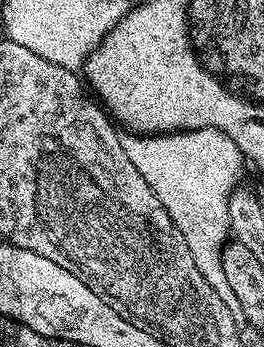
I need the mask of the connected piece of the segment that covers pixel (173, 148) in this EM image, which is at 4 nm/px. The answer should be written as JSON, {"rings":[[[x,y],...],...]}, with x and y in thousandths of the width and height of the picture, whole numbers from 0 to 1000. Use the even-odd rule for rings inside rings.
{"rings":[[[765,369],[727,380],[640,380],[629,386],[466,386],[455,389],[458,432],[489,444],[489,467],[519,478],[534,513],[564,524],[564,536],[595,559],[610,594],[655,628],[670,663],[701,686],[701,709],[716,709],[716,732],[731,732],[731,755],[746,755],[746,778],[777,790],[777,813],[822,836],[822,859],[852,870],[852,882],[894,885],[890,853],[867,836],[867,813],[852,813],[852,790],[837,772],[837,732],[867,692],[867,648],[860,643],[860,573],[890,542],[909,539],[920,507],[928,452],[902,421],[837,375]]]}

